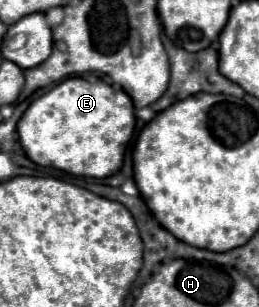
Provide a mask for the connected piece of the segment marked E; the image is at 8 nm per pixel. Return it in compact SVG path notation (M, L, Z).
M69 77L35 99L17 123L19 143L25 155L43 167L55 167L79 177L103 179L119 171L123 151L135 129L135 113L129 95L103 81Z

